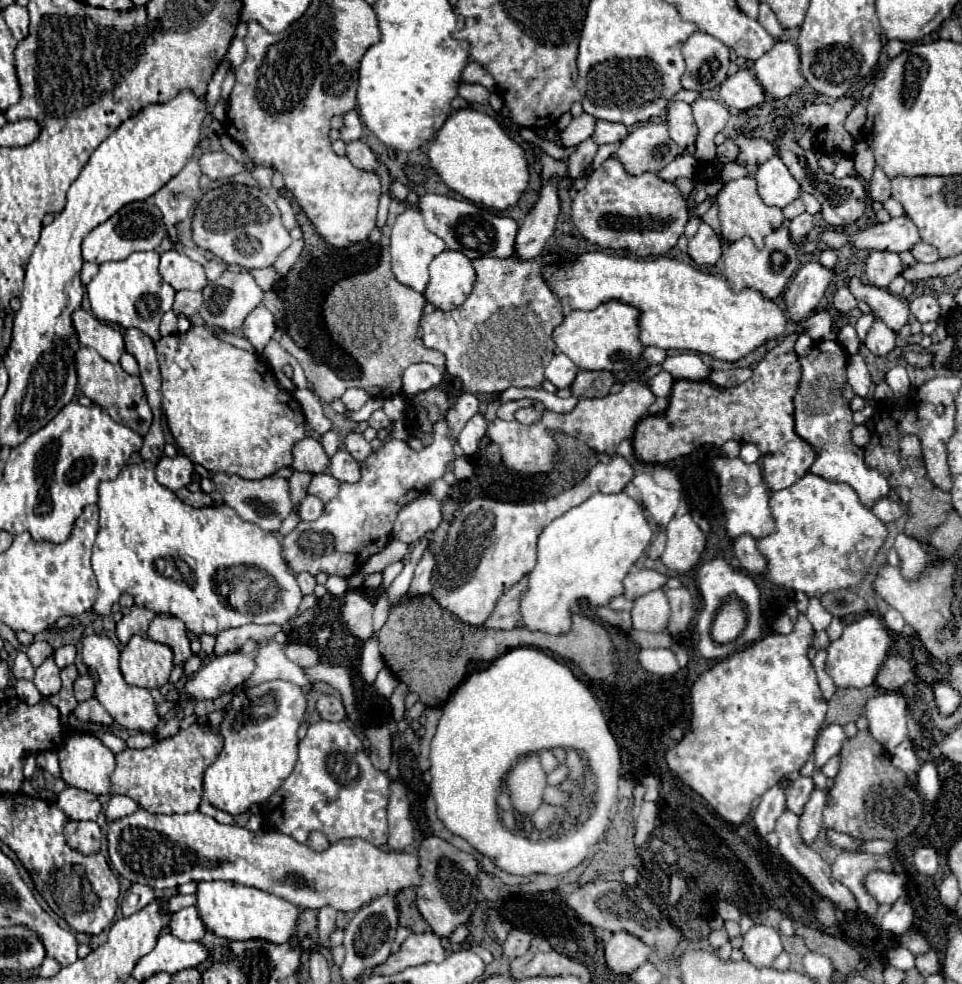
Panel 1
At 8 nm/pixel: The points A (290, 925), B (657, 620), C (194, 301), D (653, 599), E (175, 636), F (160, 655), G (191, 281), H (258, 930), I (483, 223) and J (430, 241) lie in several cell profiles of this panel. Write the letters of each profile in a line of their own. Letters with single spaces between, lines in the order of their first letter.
A H
B D
C
E
F
G
I
J

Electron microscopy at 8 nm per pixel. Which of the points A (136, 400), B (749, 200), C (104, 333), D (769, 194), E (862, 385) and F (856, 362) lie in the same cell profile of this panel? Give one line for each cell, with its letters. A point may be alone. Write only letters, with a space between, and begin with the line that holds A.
A
B
C
D
E F

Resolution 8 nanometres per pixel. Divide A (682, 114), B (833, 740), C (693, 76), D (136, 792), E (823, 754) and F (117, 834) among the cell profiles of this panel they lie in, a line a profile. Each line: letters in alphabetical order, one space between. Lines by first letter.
A
B E
C
D
F

